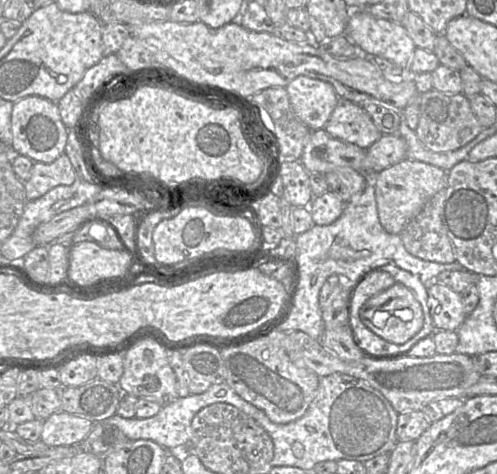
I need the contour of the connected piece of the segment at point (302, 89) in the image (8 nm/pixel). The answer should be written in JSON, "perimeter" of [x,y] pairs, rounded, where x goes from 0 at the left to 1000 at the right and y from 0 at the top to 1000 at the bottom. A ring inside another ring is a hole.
{"perimeter":[[[600,160],[573,188],[600,251],[628,276],[652,272],[682,211],[672,184],[650,169]]]}

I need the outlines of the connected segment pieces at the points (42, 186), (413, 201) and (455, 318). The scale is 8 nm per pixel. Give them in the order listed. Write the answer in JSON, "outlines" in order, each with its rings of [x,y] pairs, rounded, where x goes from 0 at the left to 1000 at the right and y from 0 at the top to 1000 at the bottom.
{"outlines":[[[[131,323],[105,344],[70,342],[58,380],[48,384],[52,424],[76,420],[113,392],[143,390],[153,378],[155,365]]],[[[813,335],[751,371],[761,456],[773,483],[803,494],[851,441],[855,430],[897,390],[899,361],[877,350]]],[[[861,599],[861,648],[875,696],[920,698],[940,667],[928,620],[893,599]]]]}

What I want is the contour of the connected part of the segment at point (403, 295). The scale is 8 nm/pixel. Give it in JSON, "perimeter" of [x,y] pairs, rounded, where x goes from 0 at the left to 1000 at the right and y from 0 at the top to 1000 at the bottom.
{"perimeter":[[[795,597],[740,631],[724,650],[732,686],[763,711],[795,726],[811,726],[835,709],[851,690],[853,658],[831,616],[807,597]]]}

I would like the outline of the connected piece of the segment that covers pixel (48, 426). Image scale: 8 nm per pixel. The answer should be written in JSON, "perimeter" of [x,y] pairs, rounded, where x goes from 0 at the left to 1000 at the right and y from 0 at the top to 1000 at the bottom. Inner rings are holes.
{"perimeter":[[[121,867],[89,886],[80,930],[99,943],[147,941],[163,935],[187,901],[173,882]]]}

